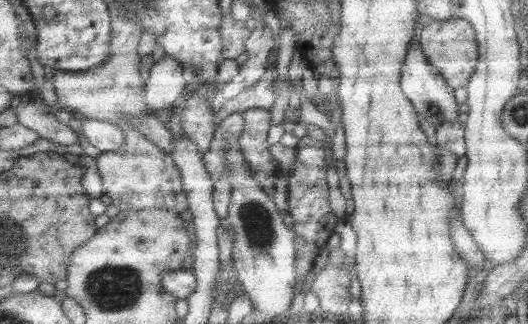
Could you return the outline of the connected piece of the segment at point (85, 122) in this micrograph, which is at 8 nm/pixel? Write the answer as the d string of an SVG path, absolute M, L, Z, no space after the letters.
M82 119L82 137L86 137L92 147L100 149L102 155L116 153L126 143L122 127L100 119Z

